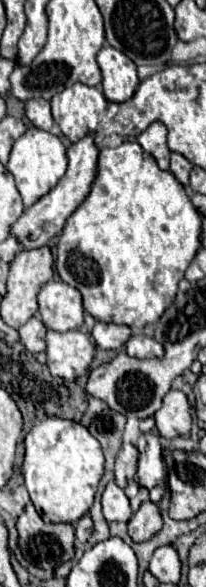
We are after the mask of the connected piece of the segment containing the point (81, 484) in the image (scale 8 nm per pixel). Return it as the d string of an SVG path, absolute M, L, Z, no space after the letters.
M45 418L35 424L25 436L23 476L29 496L47 520L51 522L77 522L93 506L93 498L103 476L103 450L89 430L73 420Z

